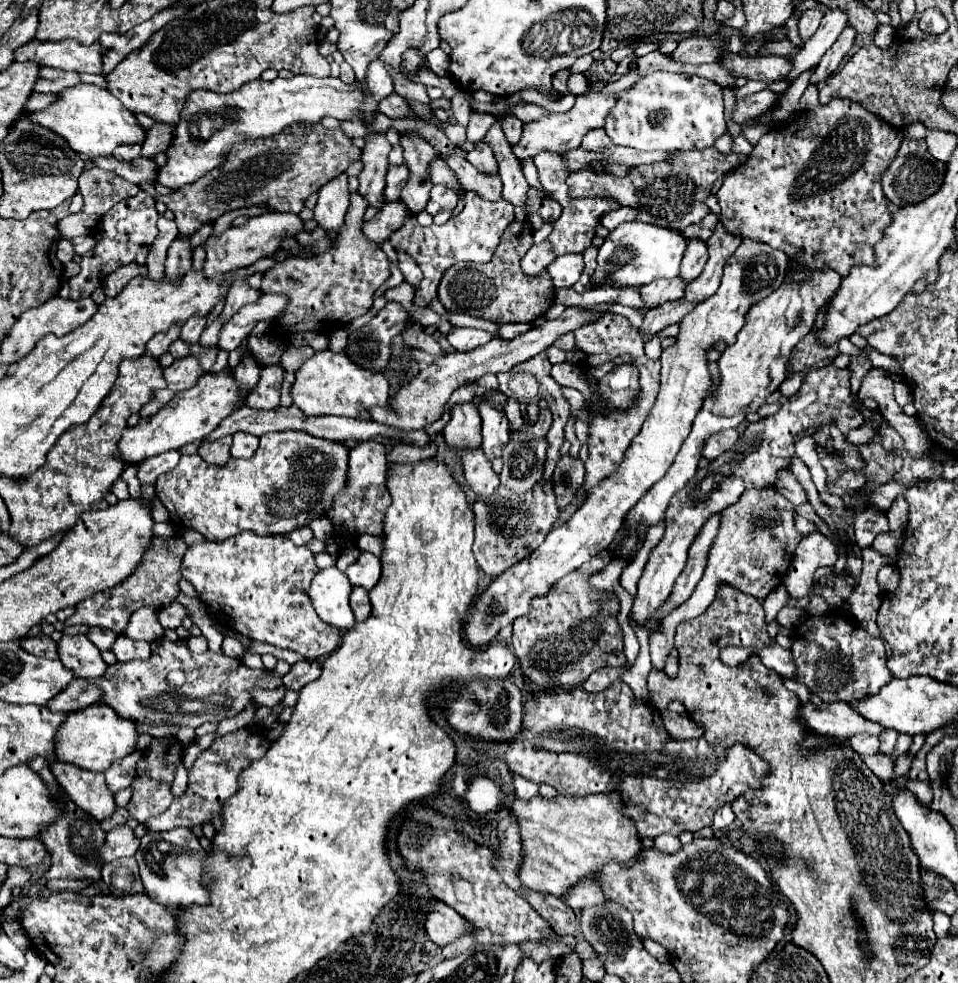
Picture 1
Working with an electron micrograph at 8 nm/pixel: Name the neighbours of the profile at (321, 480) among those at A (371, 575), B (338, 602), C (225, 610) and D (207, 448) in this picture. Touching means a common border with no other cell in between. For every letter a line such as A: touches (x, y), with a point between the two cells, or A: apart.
A: apart
B: apart
C: touches (246, 531)
D: touches (212, 462)

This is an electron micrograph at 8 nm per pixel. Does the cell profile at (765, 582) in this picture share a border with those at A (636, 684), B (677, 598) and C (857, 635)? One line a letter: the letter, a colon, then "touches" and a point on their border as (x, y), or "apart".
A: touches (649, 651)
B: touches (703, 571)
C: apart

